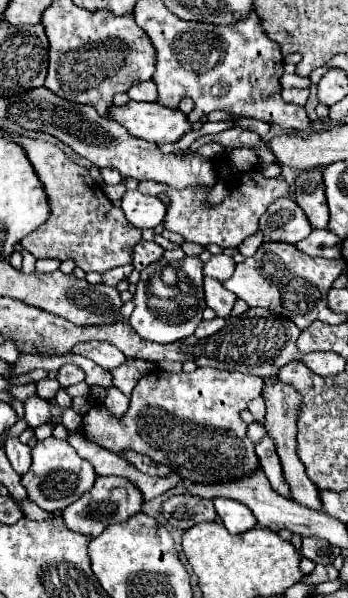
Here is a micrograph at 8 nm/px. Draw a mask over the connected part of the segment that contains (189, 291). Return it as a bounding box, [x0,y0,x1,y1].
[131,257,205,343]

